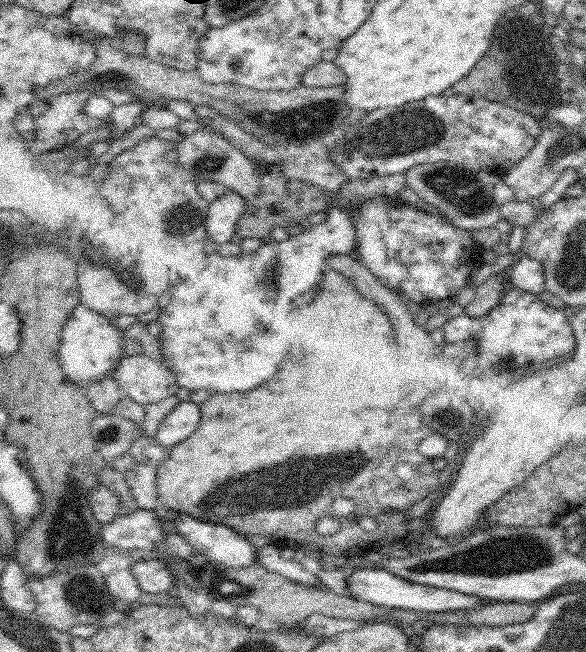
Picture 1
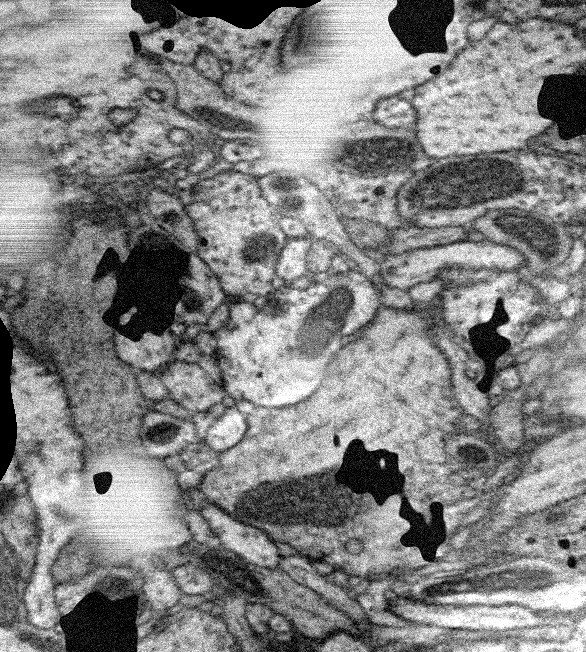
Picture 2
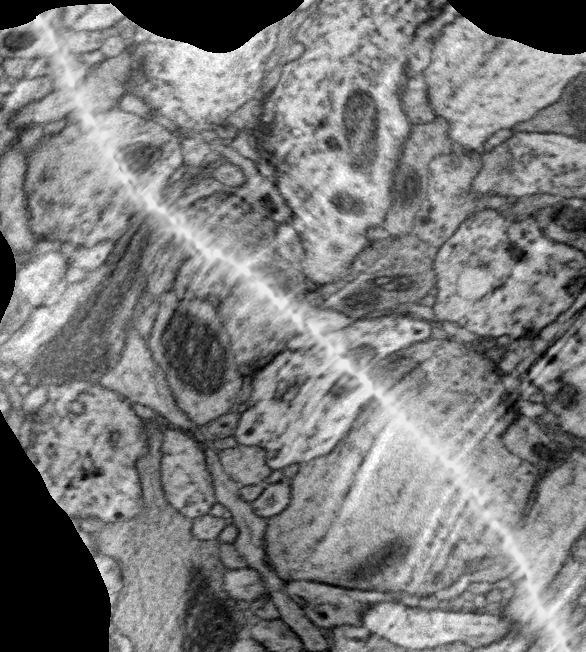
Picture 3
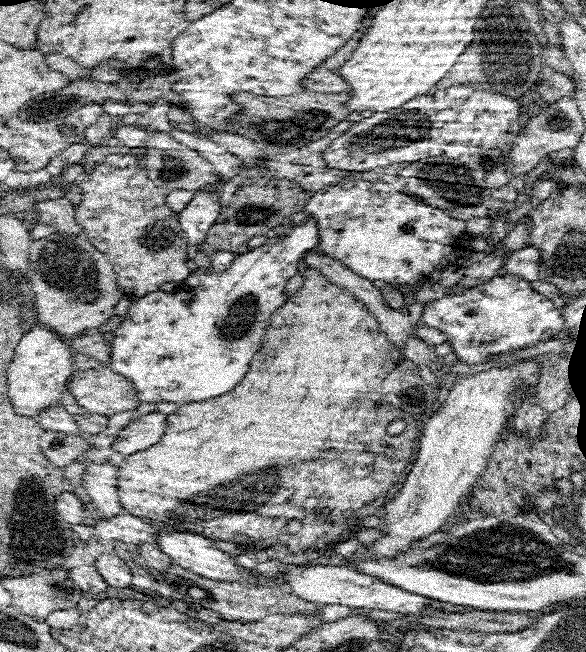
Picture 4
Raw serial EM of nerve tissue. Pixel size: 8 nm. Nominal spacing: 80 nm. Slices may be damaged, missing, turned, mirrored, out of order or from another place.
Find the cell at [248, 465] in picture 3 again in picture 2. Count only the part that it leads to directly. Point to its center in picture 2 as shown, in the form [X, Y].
[191, 386]

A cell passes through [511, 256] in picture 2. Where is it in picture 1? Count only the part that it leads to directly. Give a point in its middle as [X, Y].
[228, 336]

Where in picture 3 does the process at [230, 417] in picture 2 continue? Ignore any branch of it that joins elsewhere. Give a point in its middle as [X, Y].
[270, 503]

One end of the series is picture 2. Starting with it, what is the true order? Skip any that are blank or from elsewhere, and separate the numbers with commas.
2, 1, 4, 3

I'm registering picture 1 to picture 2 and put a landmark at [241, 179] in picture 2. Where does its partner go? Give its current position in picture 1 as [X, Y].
[159, 147]

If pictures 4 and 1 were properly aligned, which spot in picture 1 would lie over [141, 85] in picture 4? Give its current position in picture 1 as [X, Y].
[175, 73]

